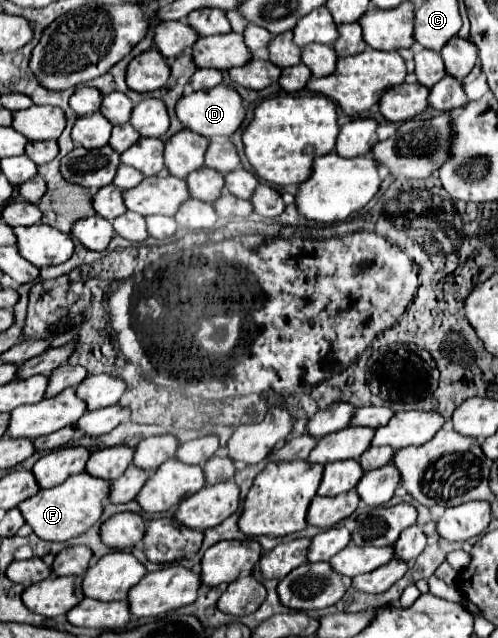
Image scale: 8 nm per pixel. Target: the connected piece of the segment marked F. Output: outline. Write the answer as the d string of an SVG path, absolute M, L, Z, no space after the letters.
M77 473L57 487L41 489L37 495L25 499L19 505L19 509L39 539L69 541L83 535L89 527L93 527L101 519L103 501L109 499L109 487L111 487L111 481L107 479L99 479L89 473Z

